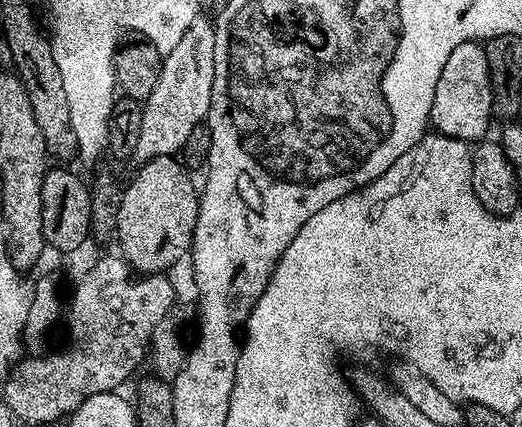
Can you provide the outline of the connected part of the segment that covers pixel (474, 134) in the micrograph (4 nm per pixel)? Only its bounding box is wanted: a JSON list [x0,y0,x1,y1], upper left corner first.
[431,40,493,142]

